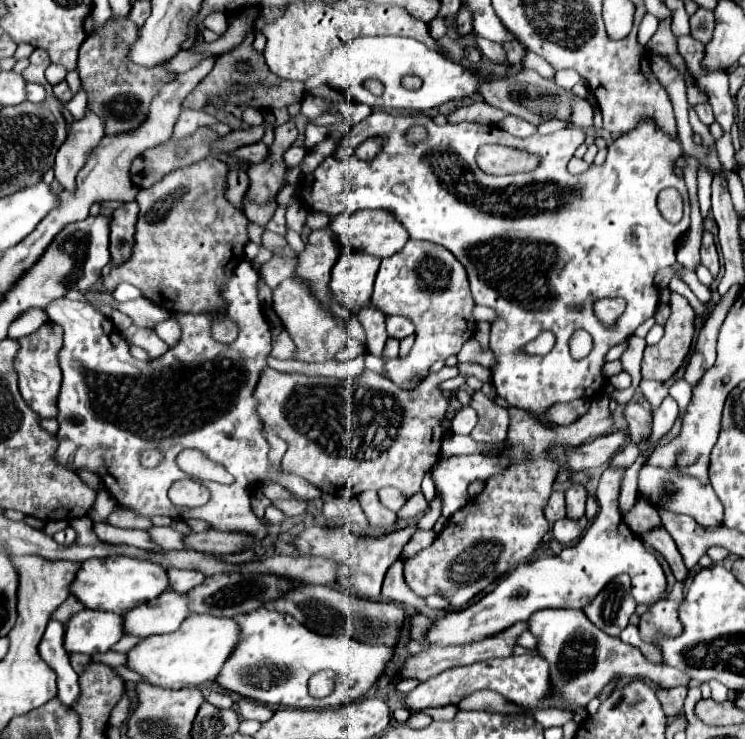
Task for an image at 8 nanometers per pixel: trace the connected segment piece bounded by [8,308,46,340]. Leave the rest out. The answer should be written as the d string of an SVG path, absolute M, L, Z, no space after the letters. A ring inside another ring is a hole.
M30 308L28 312L24 312L22 316L18 316L18 320L14 324L10 324L8 328L8 338L22 338L24 334L34 332L36 328L40 328L46 322L46 316L42 310L38 308Z

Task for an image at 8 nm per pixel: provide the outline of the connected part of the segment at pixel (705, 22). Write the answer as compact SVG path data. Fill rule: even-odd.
M698 10L694 16L690 16L690 26L694 28L714 28L714 14L710 10Z

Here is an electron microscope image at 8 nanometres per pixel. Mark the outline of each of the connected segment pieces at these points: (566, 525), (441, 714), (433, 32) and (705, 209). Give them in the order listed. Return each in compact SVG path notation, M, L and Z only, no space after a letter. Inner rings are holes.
M568 518L558 520L558 522L554 522L554 540L558 540L560 544L572 544L582 538L586 524L588 524L586 518L578 520L578 522L570 522Z
M442 706L442 708L430 708L426 710L434 720L452 720L458 712L458 706Z
M434 18L434 22L430 22L428 24L428 28L430 28L430 36L434 38L434 40L440 40L444 34L446 34L446 22L442 20L442 18Z
M700 166L698 168L700 176L698 176L698 202L700 202L700 214L702 214L702 220L708 218L710 214L710 184L712 184L712 174Z

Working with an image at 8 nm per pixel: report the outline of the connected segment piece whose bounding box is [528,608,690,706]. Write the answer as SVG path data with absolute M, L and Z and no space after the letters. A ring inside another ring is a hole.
M546 608L538 610L530 616L530 632L538 638L538 652L550 662L554 686L562 690L562 702L578 702L578 704L588 704L598 690L614 678L614 674L622 674L624 678L630 676L644 676L660 688L676 688L676 686L688 686L690 678L682 674L680 670L662 666L662 664L652 664L648 662L642 652L620 638L612 638L602 634L582 610L574 608Z

